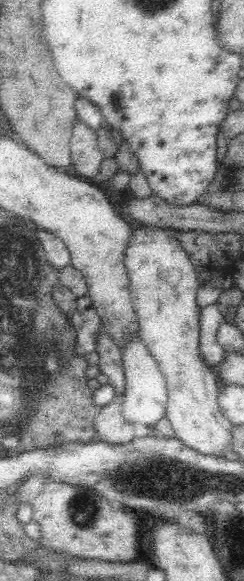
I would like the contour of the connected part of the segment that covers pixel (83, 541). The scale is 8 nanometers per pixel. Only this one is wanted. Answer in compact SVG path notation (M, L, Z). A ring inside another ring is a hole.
M48 481L42 485L41 491L31 504L31 520L40 525L41 542L48 549L60 554L70 554L80 559L96 559L102 561L130 562L138 556L139 545L136 541L138 527L134 518L126 518L126 512L116 512L109 500L98 496L93 490L70 486L63 482Z

